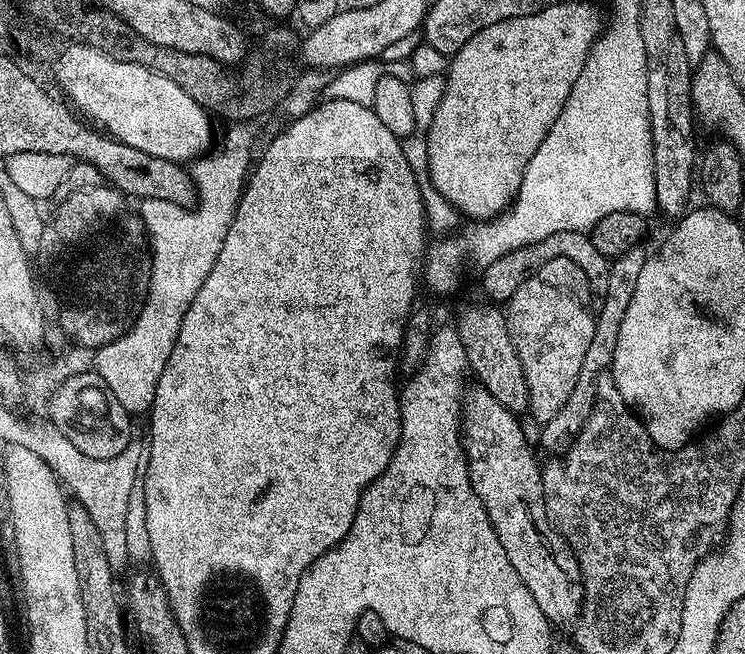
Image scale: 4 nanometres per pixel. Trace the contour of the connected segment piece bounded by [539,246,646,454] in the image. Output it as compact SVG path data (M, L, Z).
M643 247L631 248L626 254L615 257L608 266L608 285L602 294L604 300L600 304L600 313L595 313L594 338L590 338L590 346L586 350L586 358L582 361L582 370L578 374L578 382L574 382L574 391L566 398L566 406L550 418L539 429L540 444L548 454L560 454L567 449L582 430L586 418L590 418L590 410L596 401L596 380L604 372L609 371L614 358L614 346L618 346L618 330L622 330L622 318L626 318L626 306L630 306L630 298L634 294L634 286L638 282L638 274L642 274L642 266L646 259Z

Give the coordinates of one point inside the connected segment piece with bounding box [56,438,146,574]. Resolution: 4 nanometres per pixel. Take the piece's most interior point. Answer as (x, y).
(102, 486)

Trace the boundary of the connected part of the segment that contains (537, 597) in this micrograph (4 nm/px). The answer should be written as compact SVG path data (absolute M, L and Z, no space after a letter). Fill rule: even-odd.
M473 386L466 392L462 406L462 439L464 441L464 457L468 459L470 482L474 486L474 494L482 502L486 514L490 518L490 526L494 526L494 534L498 534L498 542L502 542L502 550L506 550L506 558L510 558L510 566L518 570L518 578L530 590L534 602L538 602L538 610L553 626L559 624L575 625L580 618L580 607L584 605L584 579L576 561L576 555L570 550L567 542L550 522L546 514L544 501L544 478L542 466L536 462L536 456L524 437L524 428L519 424L517 415L498 402L494 402L494 394L486 389Z

